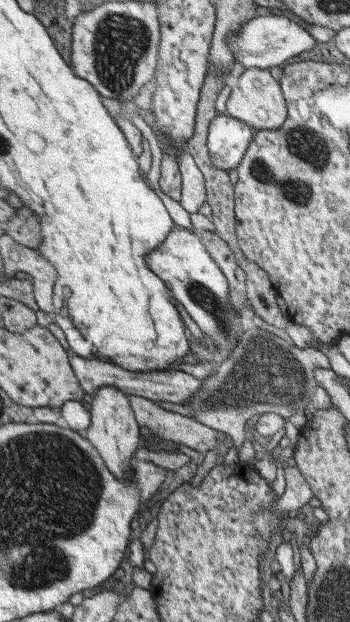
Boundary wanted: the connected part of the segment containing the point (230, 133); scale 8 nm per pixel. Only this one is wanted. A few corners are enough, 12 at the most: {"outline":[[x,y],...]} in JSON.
{"outline":[[225,113],[206,135],[211,164],[237,168],[252,140],[248,124]]}

